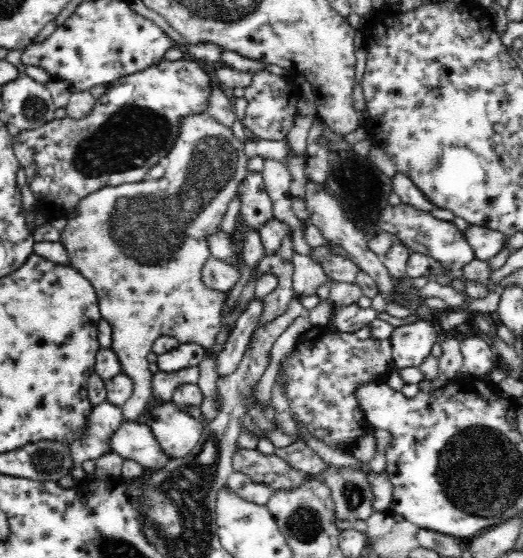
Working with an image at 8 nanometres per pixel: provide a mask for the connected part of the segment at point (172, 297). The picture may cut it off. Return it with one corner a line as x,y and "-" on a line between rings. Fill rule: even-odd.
208,114
185,117
176,144
167,155
169,163
163,177
105,186
90,193
79,202
76,217
67,218
60,233
59,242
69,253
69,262
63,265
77,270
95,288
101,319
108,321
112,329
110,348
119,360
121,374
133,382
131,397
119,407
123,422
139,421
147,409
153,377
147,355
159,337
169,336
180,344
194,343
208,348
221,329
221,307
227,293
207,287
202,280
202,269
215,254
209,247
208,237
221,230
227,205
247,175
248,162
243,146
231,129
216,123

